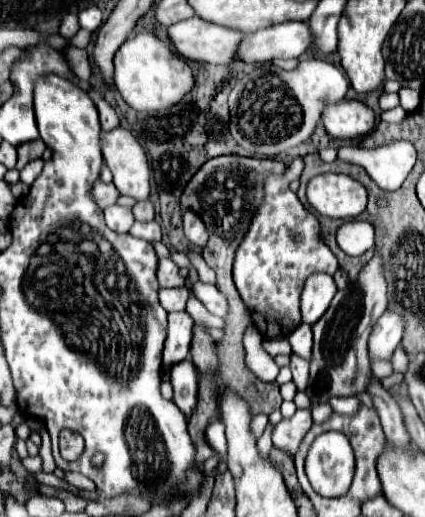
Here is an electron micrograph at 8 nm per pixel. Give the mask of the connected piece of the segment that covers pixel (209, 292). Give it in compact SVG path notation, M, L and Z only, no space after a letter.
M194 283L194 295L202 301L202 305L212 313L222 319L228 315L228 301L224 299L224 293L216 285L206 285L206 283Z

